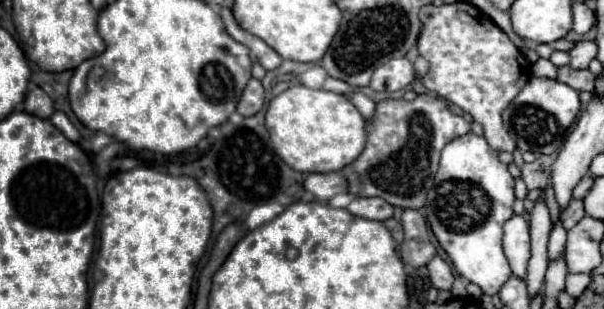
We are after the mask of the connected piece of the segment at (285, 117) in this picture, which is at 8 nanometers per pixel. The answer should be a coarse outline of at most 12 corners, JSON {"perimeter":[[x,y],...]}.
{"perimeter":[[342,94],[272,98],[266,130],[298,172],[336,172],[366,144]]}

